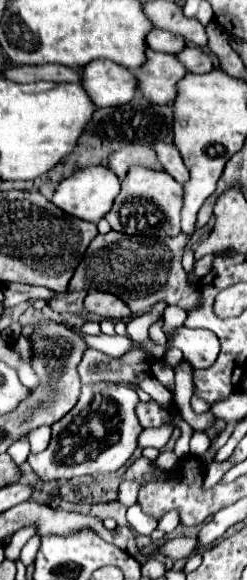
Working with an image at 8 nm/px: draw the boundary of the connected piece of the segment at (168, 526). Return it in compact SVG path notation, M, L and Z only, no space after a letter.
M171 510L171 512L167 512L167 514L159 520L157 530L165 532L165 534L171 534L171 532L177 528L177 524L179 524L179 514L177 514L175 510Z

